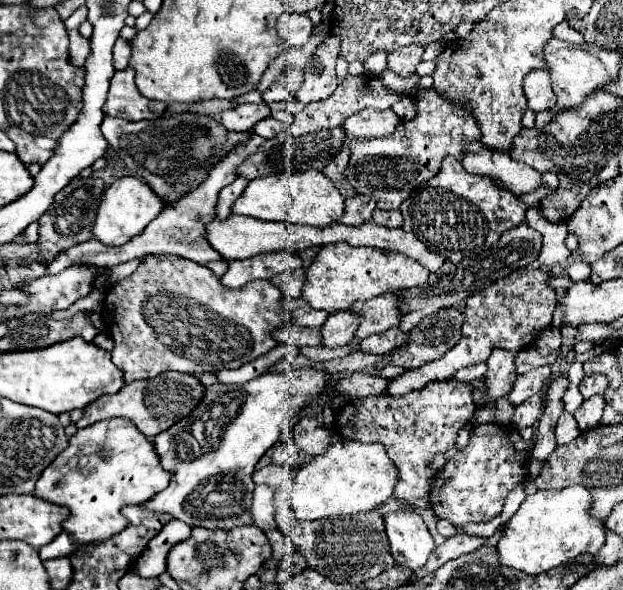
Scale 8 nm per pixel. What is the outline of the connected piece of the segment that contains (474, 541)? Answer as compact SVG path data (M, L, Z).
M456 535L452 539L446 539L440 547L438 547L438 557L434 555L432 561L436 561L436 569L442 567L446 561L456 559L464 553L472 553L474 549L478 549L480 545L484 545L484 539L478 537L468 537L468 535Z

